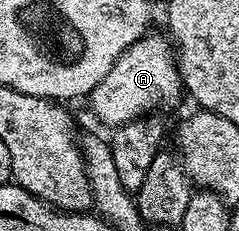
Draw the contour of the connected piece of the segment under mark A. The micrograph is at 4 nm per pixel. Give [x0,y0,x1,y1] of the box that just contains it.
[90,34,182,126]

